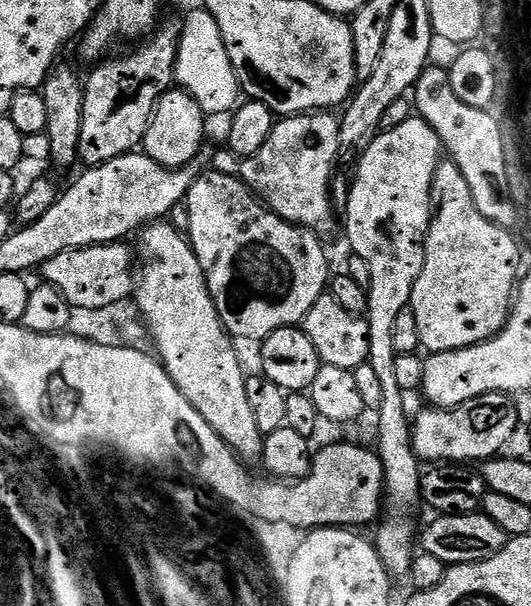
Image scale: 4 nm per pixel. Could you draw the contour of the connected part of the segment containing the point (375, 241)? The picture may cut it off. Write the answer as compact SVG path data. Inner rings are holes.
M411 116L403 124L399 124L399 128L381 130L377 137L373 139L371 148L367 148L367 152L361 157L360 162L356 163L355 170L357 170L357 179L354 180L353 187L349 190L349 203L345 206L345 234L349 237L349 246L353 249L352 253L356 255L356 257L367 260L367 268L371 268L371 284L367 288L369 291L369 312L367 315L367 321L369 323L369 339L371 340L368 362L371 364L371 368L375 368L375 372L379 375L379 381L383 388L383 404L375 412L375 418L377 418L377 443L375 443L375 449L377 451L377 455L381 457L381 463L385 469L385 497L383 499L385 507L383 510L383 517L380 519L379 525L376 527L378 530L377 538L375 537L375 545L379 552L379 556L383 560L383 564L388 568L390 575L392 575L394 579L404 579L406 575L408 575L409 569L413 566L413 559L415 557L413 542L415 546L415 543L419 538L419 526L417 530L417 522L413 519L413 509L415 509L417 505L421 506L423 502L421 495L423 462L417 453L415 434L411 429L411 422L409 426L409 414L405 411L405 398L407 398L406 391L401 390L399 388L399 384L395 380L395 360L398 355L391 344L391 332L395 325L395 320L399 316L399 312L403 312L409 306L411 292L415 288L415 280L419 280L419 272L423 272L423 264L425 263L425 235L429 233L429 224L433 221L433 177L437 171L438 164L442 161L443 147L439 140L439 136L430 128L429 125L427 125L426 122L424 122L424 120L421 119L421 117Z

